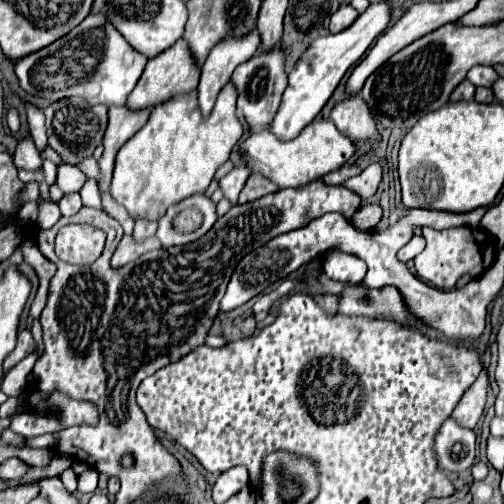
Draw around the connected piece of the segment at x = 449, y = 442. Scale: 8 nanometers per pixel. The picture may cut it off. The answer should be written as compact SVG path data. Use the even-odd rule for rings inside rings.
M449 416L437 430L433 438L433 450L439 468L449 472L463 472L475 462L475 432L461 426L453 416Z

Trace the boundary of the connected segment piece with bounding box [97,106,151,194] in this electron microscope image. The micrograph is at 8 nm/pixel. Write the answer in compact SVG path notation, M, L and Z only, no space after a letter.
M111 106L109 108L109 124L103 136L103 154L99 158L99 192L109 192L111 176L113 176L113 164L119 148L145 126L151 110L141 110L141 112L131 112L125 106Z

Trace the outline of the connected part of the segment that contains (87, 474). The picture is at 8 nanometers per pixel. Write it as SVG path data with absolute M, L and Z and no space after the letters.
M94 468L87 469L78 477L77 490L81 493L94 493L98 487L99 474Z

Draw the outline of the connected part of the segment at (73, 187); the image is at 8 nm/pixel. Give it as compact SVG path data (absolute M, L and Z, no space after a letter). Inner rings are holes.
M59 166L57 168L57 180L55 184L63 190L63 192L77 192L85 182L85 174L77 172L77 180L75 180L75 166Z

